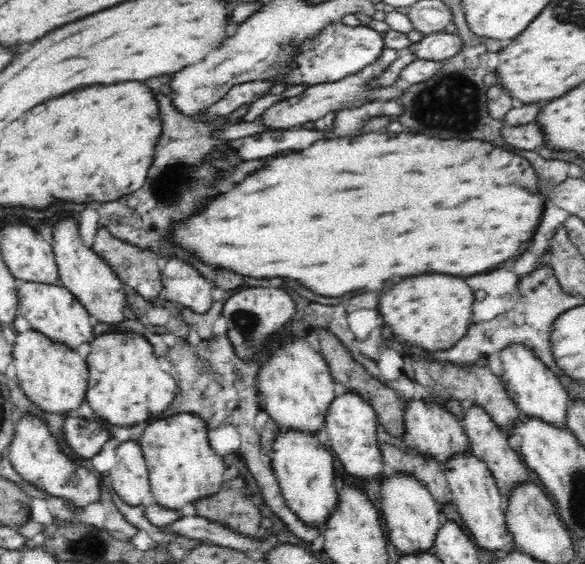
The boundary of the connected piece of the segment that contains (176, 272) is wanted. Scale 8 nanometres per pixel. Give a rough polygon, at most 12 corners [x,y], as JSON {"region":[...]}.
{"region":[[162,261],[167,300],[200,315],[214,303],[193,263]]}

